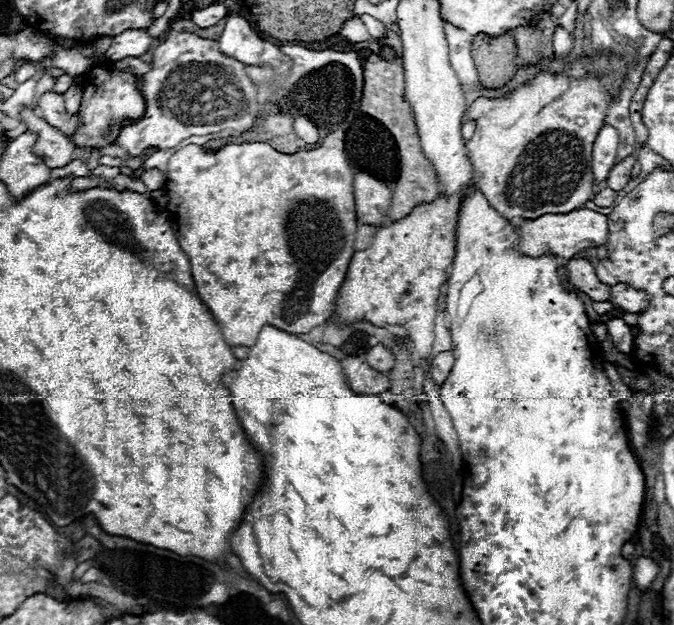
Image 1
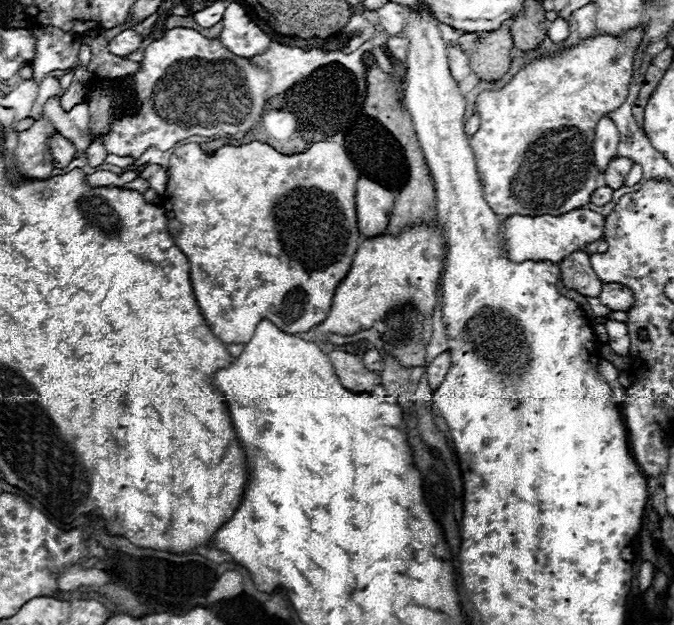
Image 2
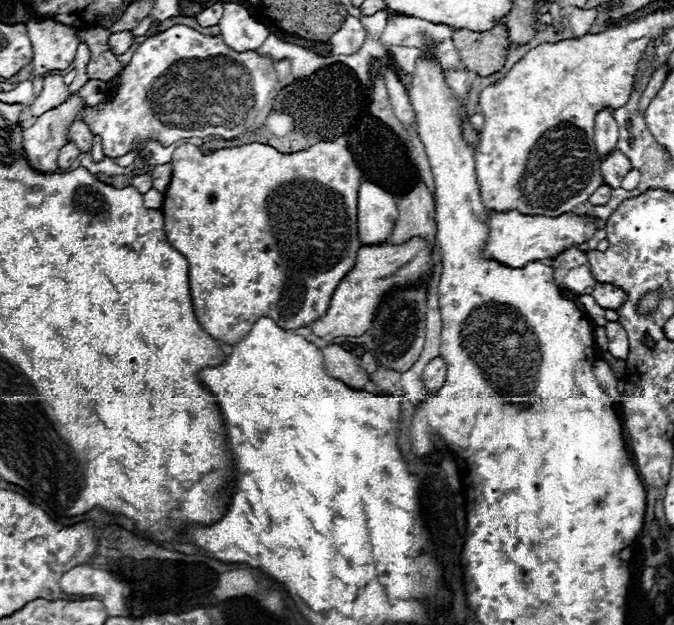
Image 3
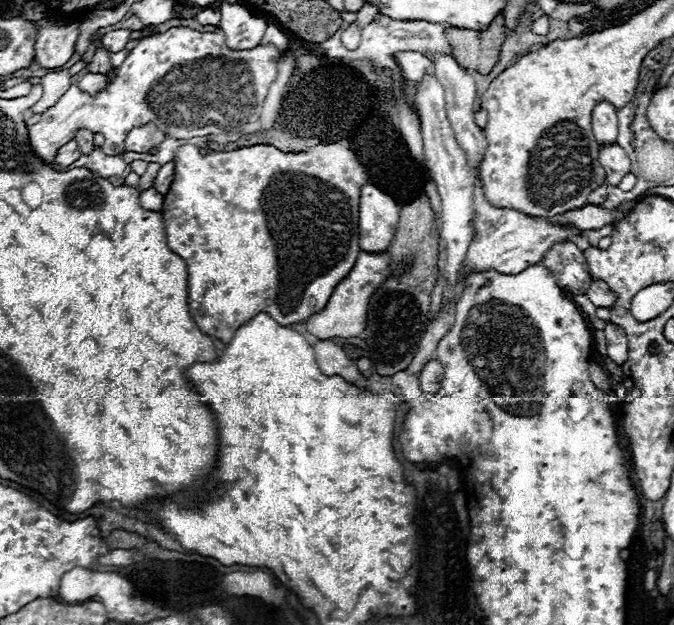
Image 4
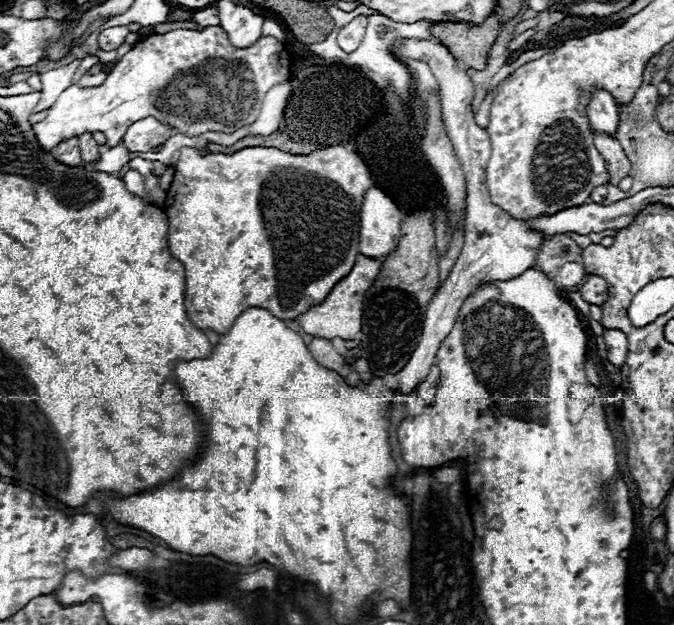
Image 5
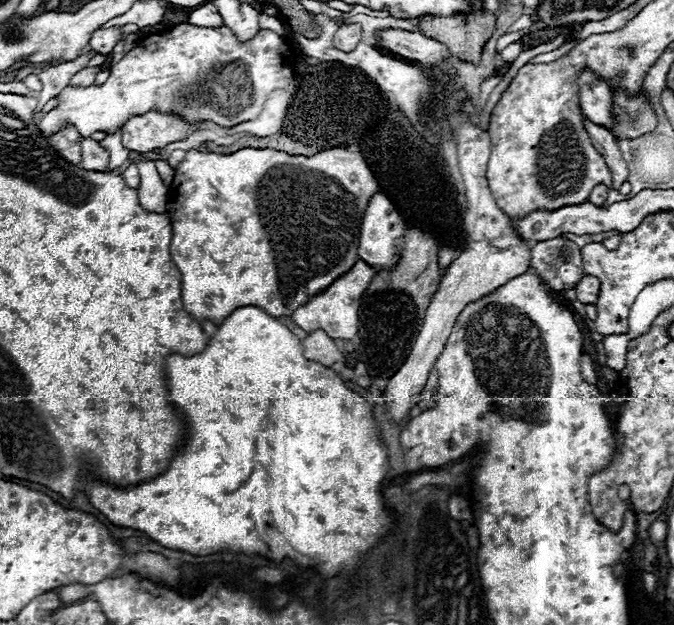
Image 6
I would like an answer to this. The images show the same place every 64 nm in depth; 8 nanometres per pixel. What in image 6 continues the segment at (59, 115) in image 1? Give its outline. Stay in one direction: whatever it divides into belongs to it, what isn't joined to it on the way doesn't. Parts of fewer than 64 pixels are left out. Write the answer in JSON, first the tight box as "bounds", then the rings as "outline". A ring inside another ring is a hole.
{"bounds":[82,138,108,172],"outline":[[[84,138],[82,140],[82,168],[84,170],[96,170],[104,172],[108,168],[108,150],[102,148],[96,140]]]}

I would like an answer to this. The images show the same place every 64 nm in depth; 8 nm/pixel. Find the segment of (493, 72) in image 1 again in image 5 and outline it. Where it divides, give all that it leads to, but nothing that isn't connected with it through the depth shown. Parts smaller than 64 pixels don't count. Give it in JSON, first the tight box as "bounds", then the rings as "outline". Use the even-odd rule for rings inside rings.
{"bounds":[430,14,500,70],"outline":[[[492,14],[478,26],[470,22],[432,22],[430,32],[456,60],[462,60],[474,70],[484,70],[488,50],[500,30],[496,26],[500,26],[500,18]]]}

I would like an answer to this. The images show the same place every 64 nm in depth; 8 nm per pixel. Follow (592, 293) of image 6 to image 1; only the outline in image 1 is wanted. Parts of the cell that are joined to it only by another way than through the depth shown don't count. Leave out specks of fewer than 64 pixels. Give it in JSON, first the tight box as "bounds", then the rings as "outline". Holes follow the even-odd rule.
{"bounds":[610,284,648,312],"outline":[[[626,284],[610,286],[610,304],[624,312],[640,312],[648,304],[648,296]]]}

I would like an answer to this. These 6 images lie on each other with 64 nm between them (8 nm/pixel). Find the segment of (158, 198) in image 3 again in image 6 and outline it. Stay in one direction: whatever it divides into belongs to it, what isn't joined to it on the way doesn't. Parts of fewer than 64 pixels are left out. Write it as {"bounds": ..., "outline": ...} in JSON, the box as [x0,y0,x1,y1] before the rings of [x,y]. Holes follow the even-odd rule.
{"bounds":[122,164,140,188],"outline":[[[130,164],[126,170],[124,170],[124,174],[122,174],[122,178],[124,178],[124,182],[126,182],[126,186],[128,188],[138,188],[140,186],[140,174],[138,174],[138,166],[136,164]]]}

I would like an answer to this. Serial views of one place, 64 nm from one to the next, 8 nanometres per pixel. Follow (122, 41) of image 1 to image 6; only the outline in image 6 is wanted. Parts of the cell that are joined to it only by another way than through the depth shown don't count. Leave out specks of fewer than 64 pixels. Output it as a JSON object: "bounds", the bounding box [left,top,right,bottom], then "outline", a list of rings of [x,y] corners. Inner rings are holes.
{"bounds":[88,28,120,54],"outline":[[[104,28],[104,30],[96,30],[96,32],[92,34],[88,46],[90,46],[92,52],[98,52],[98,54],[110,54],[118,40],[120,40],[118,28]]]}

